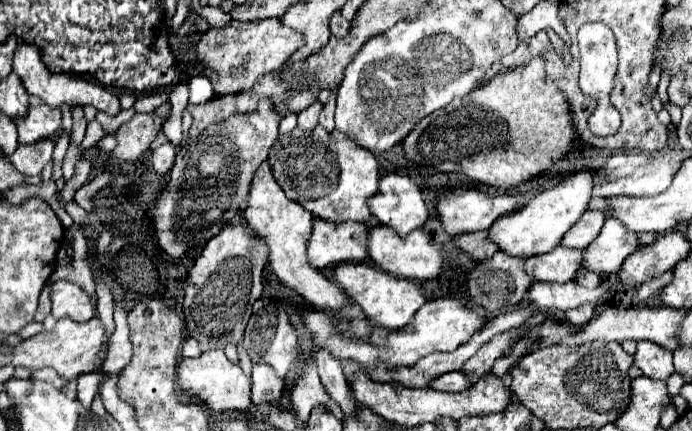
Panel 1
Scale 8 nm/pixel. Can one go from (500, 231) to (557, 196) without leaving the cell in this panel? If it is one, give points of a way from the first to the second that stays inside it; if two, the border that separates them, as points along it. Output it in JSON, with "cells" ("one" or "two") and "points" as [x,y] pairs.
{"cells":"one","points":[[550,214]]}

